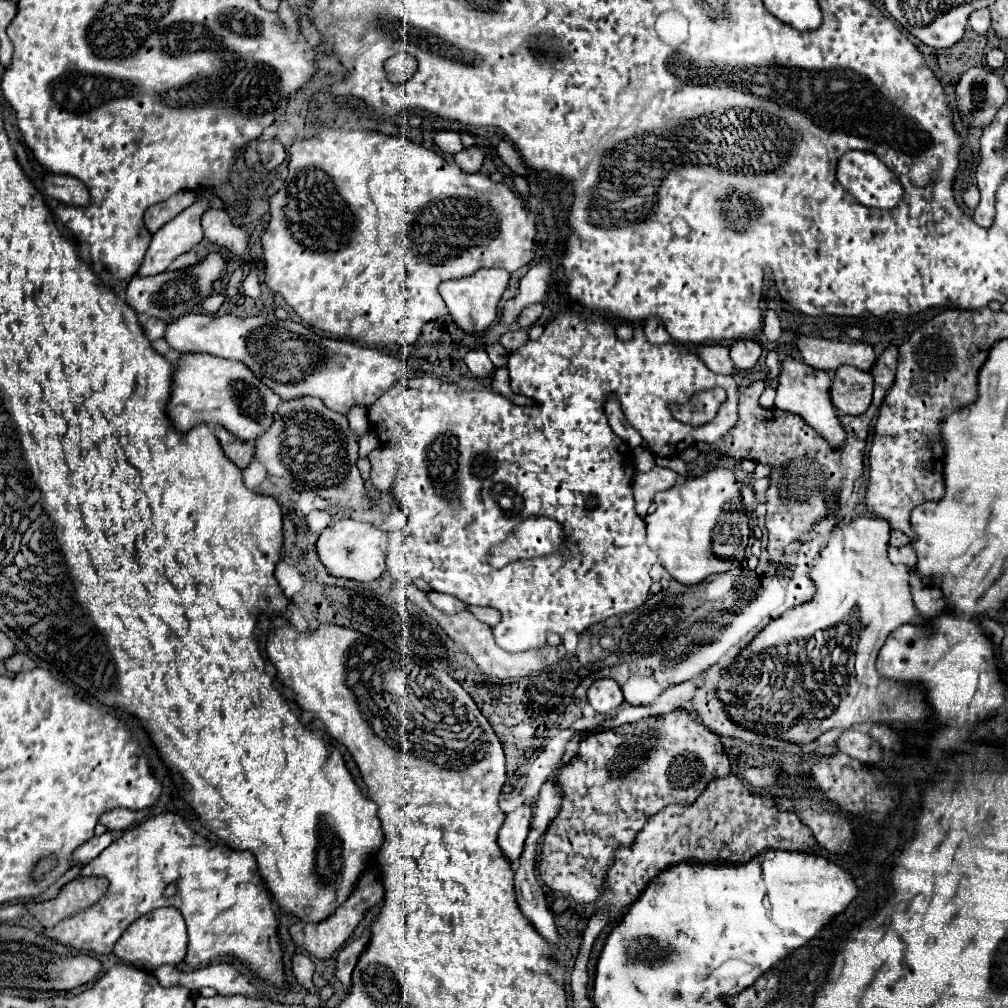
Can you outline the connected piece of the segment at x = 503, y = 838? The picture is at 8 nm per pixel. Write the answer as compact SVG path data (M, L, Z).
M529 804L525 806L519 806L515 812L511 812L501 830L499 830L499 846L501 850L505 852L507 860L515 862L521 852L523 852L523 844L525 844L525 838L531 830L531 816L533 816L533 808Z

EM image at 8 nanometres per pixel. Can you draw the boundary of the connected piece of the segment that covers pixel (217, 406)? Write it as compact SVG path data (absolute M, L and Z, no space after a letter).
M183 352L173 370L173 392L169 398L169 420L177 432L189 432L197 424L219 424L241 440L255 440L271 422L281 398L265 386L247 364L209 354Z

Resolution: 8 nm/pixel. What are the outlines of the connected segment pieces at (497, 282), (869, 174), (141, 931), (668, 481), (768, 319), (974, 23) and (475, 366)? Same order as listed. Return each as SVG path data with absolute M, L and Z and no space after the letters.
M481 268L471 276L457 278L457 280L447 280L439 286L439 294L445 300L455 324L469 334L483 332L495 318L497 318L497 306L499 300L511 280L511 274L503 268Z
M851 150L843 154L837 166L837 180L853 198L857 198L857 202L869 208L895 208L901 200L901 184L897 176L877 156L869 152Z
M157 908L141 918L137 918L113 946L113 954L141 970L155 970L163 964L177 966L187 954L187 928L181 912L175 908Z
M653 468L645 474L635 474L633 478L633 498L635 498L635 510L641 518L645 518L648 509L653 502L653 496L657 492L663 492L671 488L677 482L677 474L669 468Z
M767 310L763 316L763 334L769 342L775 342L781 336L781 326L779 326L779 318L773 310Z
M977 10L973 14L969 14L969 26L977 32L977 34L985 34L991 26L991 20L989 20L989 10Z
M477 348L477 350L469 350L463 358L463 362L467 364L469 372L473 376L479 376L479 378L487 378L493 374L493 362L491 358L487 356L487 352L483 348Z

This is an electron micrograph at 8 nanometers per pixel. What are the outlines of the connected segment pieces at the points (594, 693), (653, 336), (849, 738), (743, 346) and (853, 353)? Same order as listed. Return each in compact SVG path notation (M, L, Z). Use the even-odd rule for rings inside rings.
M599 678L595 680L587 690L587 700L599 714L611 714L615 712L623 702L623 692L619 684L611 678Z
M651 316L649 320L645 320L643 330L645 330L647 340L649 340L651 344L661 346L661 344L665 344L665 342L671 340L671 336L667 334L667 330L665 330L665 326L663 326L663 322L661 322L659 318L653 318L653 316Z
M845 730L837 742L837 750L849 754L851 758L857 758L865 764L875 764L881 760L883 752L881 746L869 738L869 734L859 732L859 730Z
M737 340L731 346L731 360L739 370L751 370L757 364L761 352L763 352L763 348L761 348L759 342L755 342L755 340Z
M800 335L796 338L796 344L805 364L825 372L835 370L843 364L869 370L875 362L875 352L865 342L845 344L840 340L823 340Z

